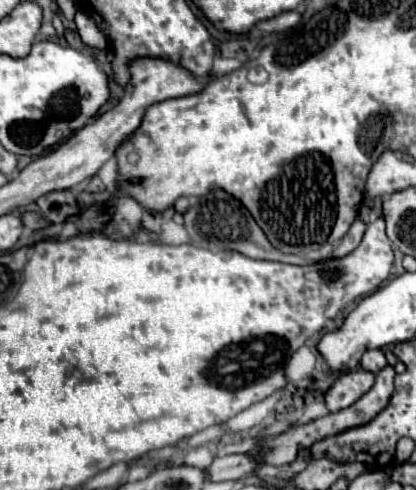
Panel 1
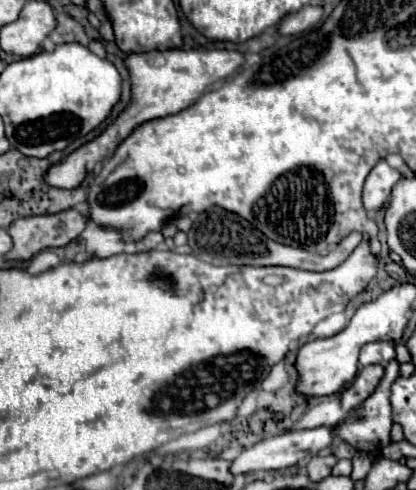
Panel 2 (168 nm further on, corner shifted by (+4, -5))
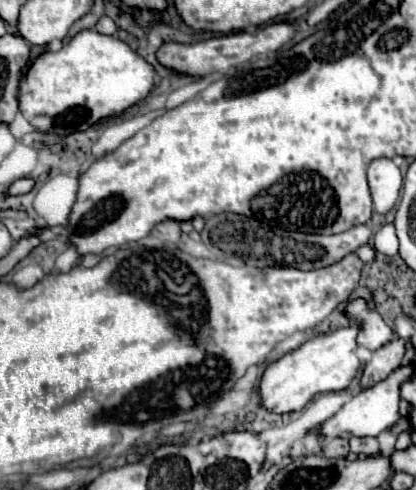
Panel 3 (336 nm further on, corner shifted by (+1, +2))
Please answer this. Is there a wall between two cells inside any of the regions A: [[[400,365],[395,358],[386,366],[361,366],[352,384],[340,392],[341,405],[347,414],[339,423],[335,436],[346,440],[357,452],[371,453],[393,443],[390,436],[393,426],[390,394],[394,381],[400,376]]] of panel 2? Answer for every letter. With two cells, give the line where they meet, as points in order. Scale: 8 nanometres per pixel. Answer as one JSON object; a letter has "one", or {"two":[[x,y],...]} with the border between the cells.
{"A":{"two":[[385,366],[383,375],[373,391],[359,406],[347,412]]}}

